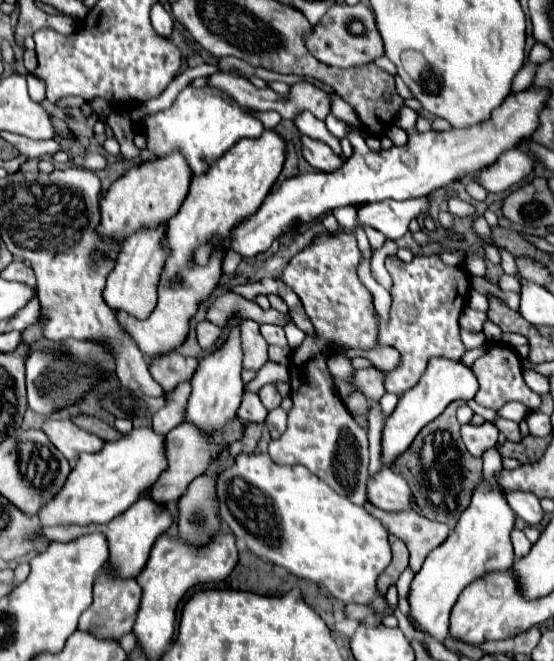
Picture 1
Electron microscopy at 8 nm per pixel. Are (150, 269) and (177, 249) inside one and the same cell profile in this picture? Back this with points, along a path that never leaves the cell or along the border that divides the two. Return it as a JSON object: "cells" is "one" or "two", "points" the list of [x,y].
{"cells":"two","points":[[153,309],[157,302],[159,277],[168,257],[168,250],[164,248],[163,243],[165,224]]}

